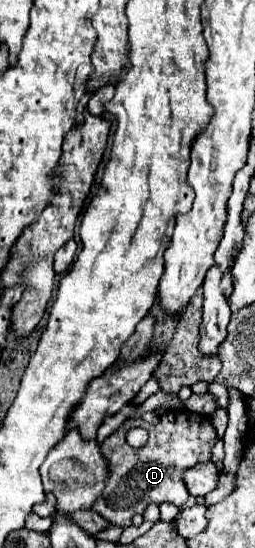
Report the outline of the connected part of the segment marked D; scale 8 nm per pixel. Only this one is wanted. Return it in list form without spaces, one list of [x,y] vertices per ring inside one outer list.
[[[186,408],[160,416],[160,422],[156,426],[144,424],[148,430],[148,442],[142,448],[132,448],[126,442],[126,432],[134,426],[142,428],[142,420],[126,420],[100,444],[100,452],[108,462],[110,474],[102,498],[98,498],[98,502],[92,506],[92,510],[106,518],[110,524],[122,528],[128,528],[132,524],[132,516],[142,514],[152,502],[170,502],[180,508],[190,496],[182,482],[182,472],[198,462],[210,462],[210,450],[216,444],[216,430],[210,420]]]

